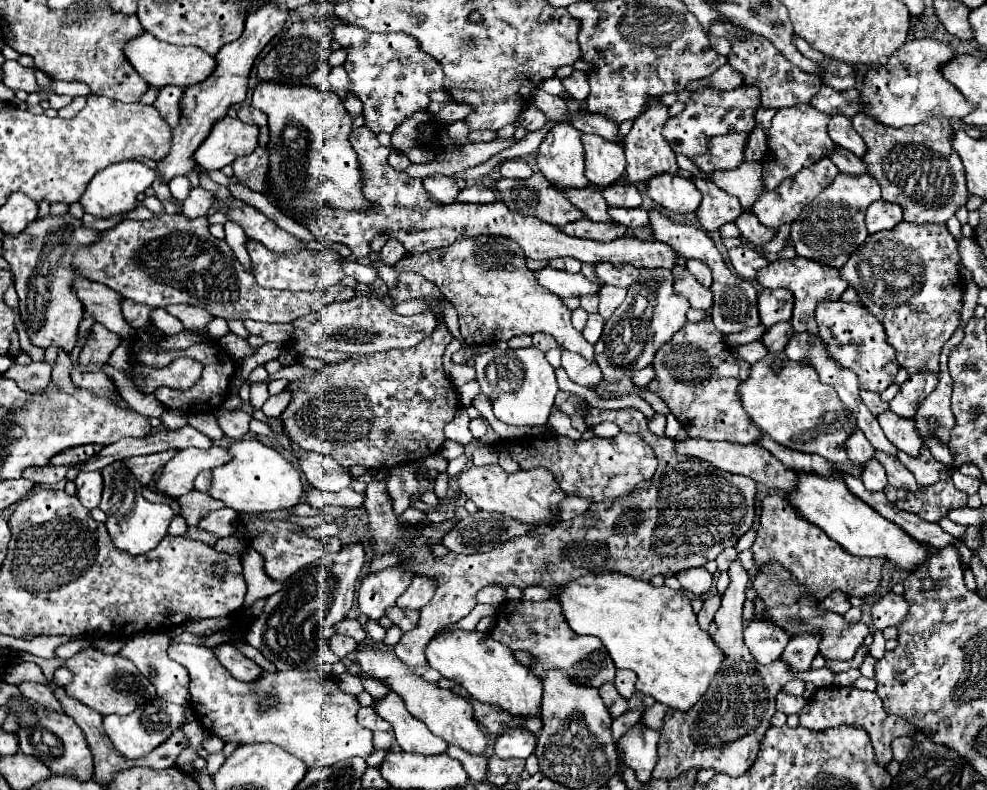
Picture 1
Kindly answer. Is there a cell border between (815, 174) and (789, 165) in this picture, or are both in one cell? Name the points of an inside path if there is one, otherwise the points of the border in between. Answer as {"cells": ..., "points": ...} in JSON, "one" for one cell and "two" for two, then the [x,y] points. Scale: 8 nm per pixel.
{"cells":"two","points":[[759,194],[774,191],[784,180],[792,179],[803,169],[810,167],[821,159],[829,158]]}

